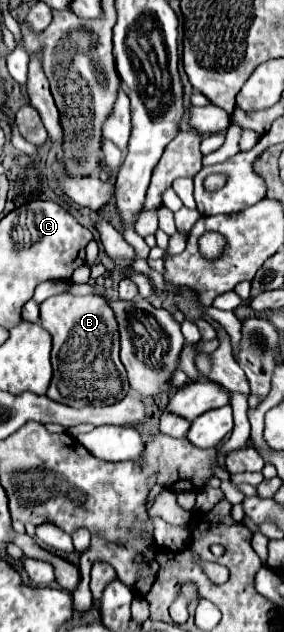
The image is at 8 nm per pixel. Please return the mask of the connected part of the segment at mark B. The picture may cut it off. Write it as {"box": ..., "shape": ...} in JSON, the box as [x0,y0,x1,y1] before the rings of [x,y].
{"box":[39,293,129,409],"shape":[[[71,293],[53,295],[39,305],[39,321],[53,337],[53,379],[47,397],[81,409],[89,405],[111,405],[127,395],[129,383],[119,375],[123,365],[119,363],[117,321],[103,297],[75,297]]]}

